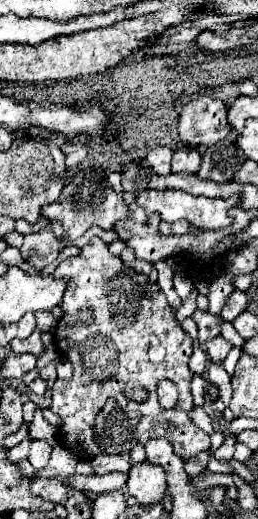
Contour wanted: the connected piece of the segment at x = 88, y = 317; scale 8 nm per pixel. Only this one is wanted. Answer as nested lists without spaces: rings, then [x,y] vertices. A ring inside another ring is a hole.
[[[92,237],[76,257],[62,261],[54,275],[54,279],[64,279],[68,283],[60,303],[64,317],[58,321],[54,331],[54,345],[60,355],[64,353],[74,369],[70,379],[56,379],[50,391],[50,409],[62,419],[62,445],[72,449],[80,459],[92,459],[98,455],[100,449],[92,437],[96,413],[108,399],[124,399],[124,387],[128,383],[138,383],[148,393],[146,401],[138,403],[136,409],[140,413],[136,427],[139,443],[145,445],[155,436],[164,437],[182,459],[208,451],[210,435],[198,429],[190,419],[190,411],[194,409],[190,395],[194,373],[188,369],[192,339],[182,331],[174,317],[174,309],[166,301],[158,283],[152,283],[120,257],[114,257],[108,251],[108,245],[98,237]],[[162,379],[170,379],[178,387],[180,399],[172,409],[162,409],[158,405],[156,385]]]

